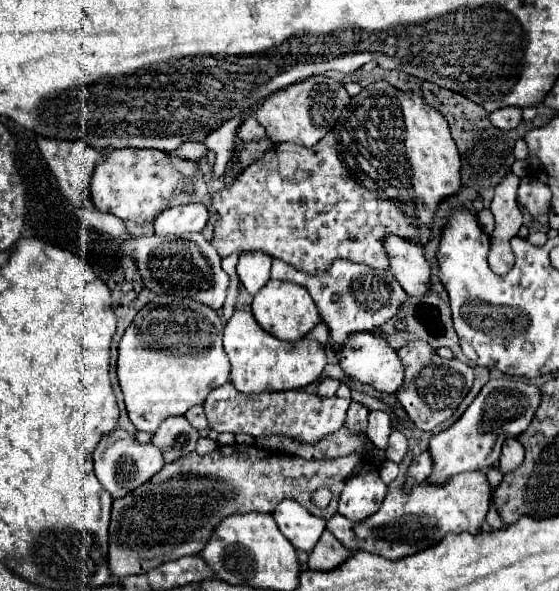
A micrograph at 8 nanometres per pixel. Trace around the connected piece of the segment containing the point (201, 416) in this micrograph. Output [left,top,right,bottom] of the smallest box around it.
[185,405,209,429]

